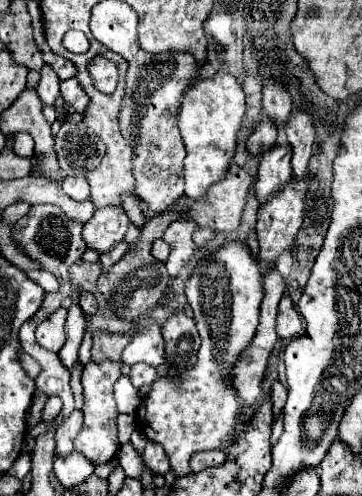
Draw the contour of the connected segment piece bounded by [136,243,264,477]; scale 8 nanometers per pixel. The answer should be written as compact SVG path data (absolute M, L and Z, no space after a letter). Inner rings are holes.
M228 243L198 261L190 281L186 281L186 297L194 311L194 321L202 339L198 361L192 371L180 377L182 385L156 379L152 393L142 399L136 411L140 429L150 441L164 447L176 477L190 473L188 461L192 453L226 449L236 437L242 401L232 387L230 375L234 363L238 363L242 351L256 335L262 295L260 267L250 257L248 247L240 243Z

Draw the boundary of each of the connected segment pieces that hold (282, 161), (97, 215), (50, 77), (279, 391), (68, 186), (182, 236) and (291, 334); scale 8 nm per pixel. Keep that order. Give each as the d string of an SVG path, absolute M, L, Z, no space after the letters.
M274 145L258 165L258 177L256 177L256 199L260 205L264 205L274 193L278 193L286 181L292 179L292 167L290 167L290 145Z
M102 207L102 209L96 209L90 223L84 225L82 237L84 237L88 249L104 255L116 243L120 243L124 239L128 225L130 225L130 219L126 217L126 213L122 209Z
M44 65L44 69L40 71L40 83L36 87L38 97L42 99L44 105L54 105L54 101L60 97L58 85L60 85L60 79L56 77L56 73L48 65Z
M279 381L274 382L271 392L273 420L276 421L286 403L288 390Z
M66 177L62 181L62 189L66 195L70 195L70 199L78 203L84 203L86 199L90 199L90 187L84 177Z
M192 219L174 221L162 235L162 239L170 245L170 255L165 262L167 271L171 277L175 277L181 267L197 254L199 248L194 243L192 235L196 231L196 223Z
M288 295L282 297L280 305L278 305L278 325L276 325L276 333L282 341L290 341L290 339L296 339L298 335L302 335L304 325L302 325L302 319L300 315L296 313L292 301Z

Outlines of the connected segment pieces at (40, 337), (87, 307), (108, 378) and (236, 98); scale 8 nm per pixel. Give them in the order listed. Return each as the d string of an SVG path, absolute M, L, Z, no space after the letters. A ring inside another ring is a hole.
M60 307L58 311L54 311L48 319L44 319L38 327L36 327L36 341L40 347L58 353L66 341L66 333L64 333L64 321L66 321L66 311Z
M86 291L80 293L80 301L78 301L78 305L82 307L82 311L84 311L86 317L90 317L90 315L96 313L96 299L94 299L92 293L86 293Z
M104 361L104 363L88 363L82 371L82 387L84 387L84 427L74 439L74 451L82 453L90 463L104 465L116 457L118 445L118 429L116 429L116 401L114 401L114 383L120 379L120 363Z
M218 71L214 77L198 81L182 97L178 129L186 147L186 159L182 165L182 173L186 181L184 193L190 199L194 201L204 199L208 187L218 183L222 177L226 177L226 171L230 169L230 161L234 159L236 139L242 127L244 109L246 105L244 105L242 87L236 81L236 77L230 75L228 71Z

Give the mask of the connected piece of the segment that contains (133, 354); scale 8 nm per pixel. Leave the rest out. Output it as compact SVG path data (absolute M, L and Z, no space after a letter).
M148 325L146 329L142 329L140 333L136 333L132 337L132 341L126 345L122 359L124 365L136 365L140 361L159 367L164 365L164 339L160 335L160 327L158 325Z

